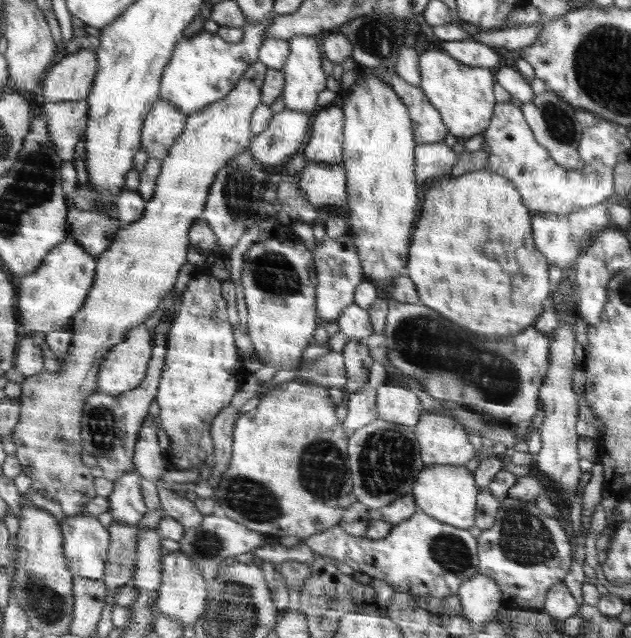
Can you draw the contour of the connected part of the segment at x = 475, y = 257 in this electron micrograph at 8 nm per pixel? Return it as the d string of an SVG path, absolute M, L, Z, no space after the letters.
M488 169L470 172L461 176L447 178L441 184L437 184L435 188L431 188L425 193L423 200L423 216L419 216L419 224L415 226L415 244L411 244L411 264L407 264L407 272L409 278L415 282L420 304L427 304L429 308L435 308L437 312L443 312L443 316L447 316L449 320L455 320L461 326L467 326L469 330L475 330L479 334L485 336L507 336L507 334L519 334L523 328L535 324L535 320L539 320L539 314L543 312L543 300L547 300L551 296L551 282L547 278L547 262L545 258L537 252L535 244L533 244L534 236L531 236L531 216L529 210L523 204L522 195L515 186L514 181L510 181L507 176L501 176L496 172Z

